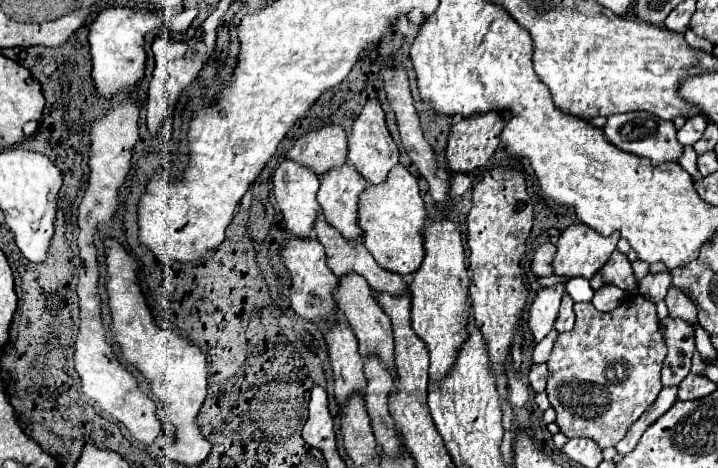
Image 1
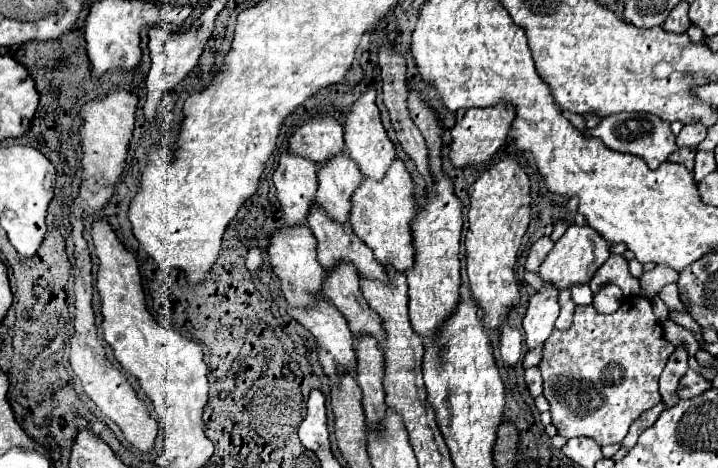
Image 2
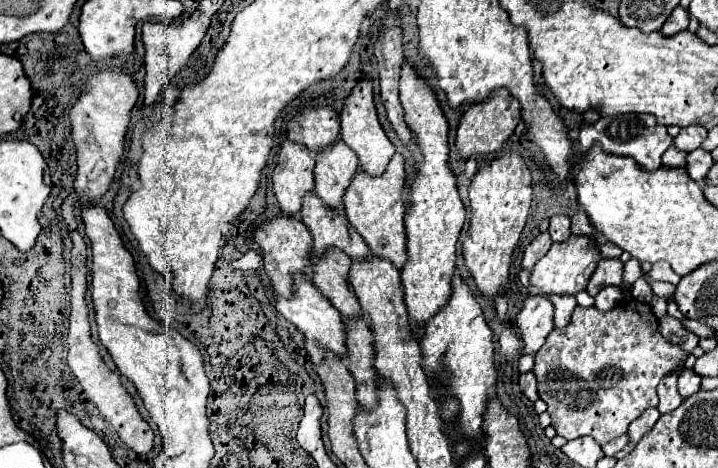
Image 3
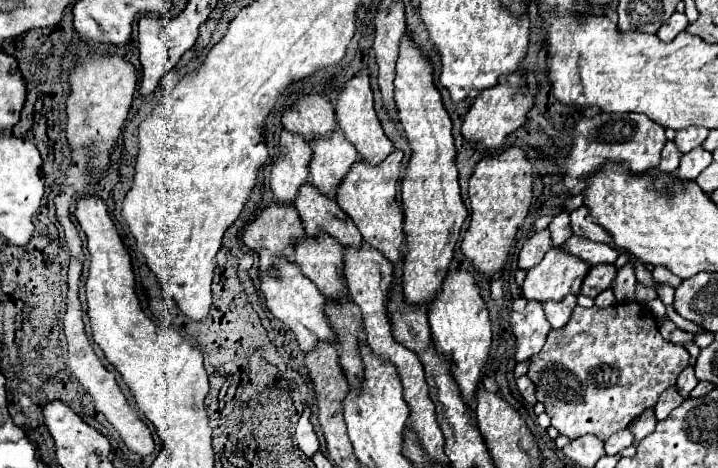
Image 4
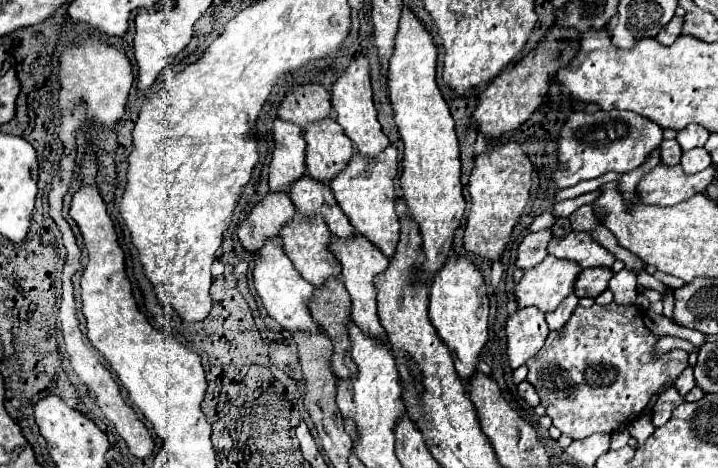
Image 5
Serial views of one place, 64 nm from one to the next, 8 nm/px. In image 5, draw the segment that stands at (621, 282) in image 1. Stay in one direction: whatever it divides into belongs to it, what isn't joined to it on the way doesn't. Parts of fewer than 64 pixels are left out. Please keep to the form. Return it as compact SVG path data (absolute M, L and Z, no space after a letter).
M586 268L580 272L580 278L576 280L576 296L590 296L596 298L600 292L608 288L608 282L612 278L612 268Z

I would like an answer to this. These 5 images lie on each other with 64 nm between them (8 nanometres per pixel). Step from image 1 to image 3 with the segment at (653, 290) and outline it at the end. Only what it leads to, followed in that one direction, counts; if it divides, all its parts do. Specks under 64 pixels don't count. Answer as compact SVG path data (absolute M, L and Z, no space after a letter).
M656 262L652 266L652 270L648 272L648 278L654 282L670 282L670 284L678 284L680 276L676 272L672 272L668 262Z

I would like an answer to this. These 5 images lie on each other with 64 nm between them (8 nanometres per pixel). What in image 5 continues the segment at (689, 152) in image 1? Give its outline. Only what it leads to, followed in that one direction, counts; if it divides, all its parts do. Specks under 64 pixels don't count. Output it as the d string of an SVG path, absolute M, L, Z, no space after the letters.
M664 140L660 144L660 158L662 158L662 164L666 166L676 166L680 162L680 156L682 156L682 150L680 146L676 144L676 140Z

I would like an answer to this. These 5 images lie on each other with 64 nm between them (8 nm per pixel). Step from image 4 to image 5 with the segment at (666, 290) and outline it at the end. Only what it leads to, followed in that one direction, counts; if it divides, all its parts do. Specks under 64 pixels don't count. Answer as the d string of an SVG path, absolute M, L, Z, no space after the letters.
M645 270L637 274L637 284L638 287L644 287L648 289L657 290L662 295L662 299L665 298L667 293L671 291L670 288L662 284L660 281L656 280L652 275L648 274Z

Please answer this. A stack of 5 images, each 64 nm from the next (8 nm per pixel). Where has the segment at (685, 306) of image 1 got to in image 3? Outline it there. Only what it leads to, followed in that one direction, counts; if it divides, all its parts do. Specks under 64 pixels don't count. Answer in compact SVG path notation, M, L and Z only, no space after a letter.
M650 284L652 286L652 290L654 290L654 294L656 296L660 296L660 298L664 298L664 300L674 300L674 292L676 292L676 286L672 286L672 284Z

